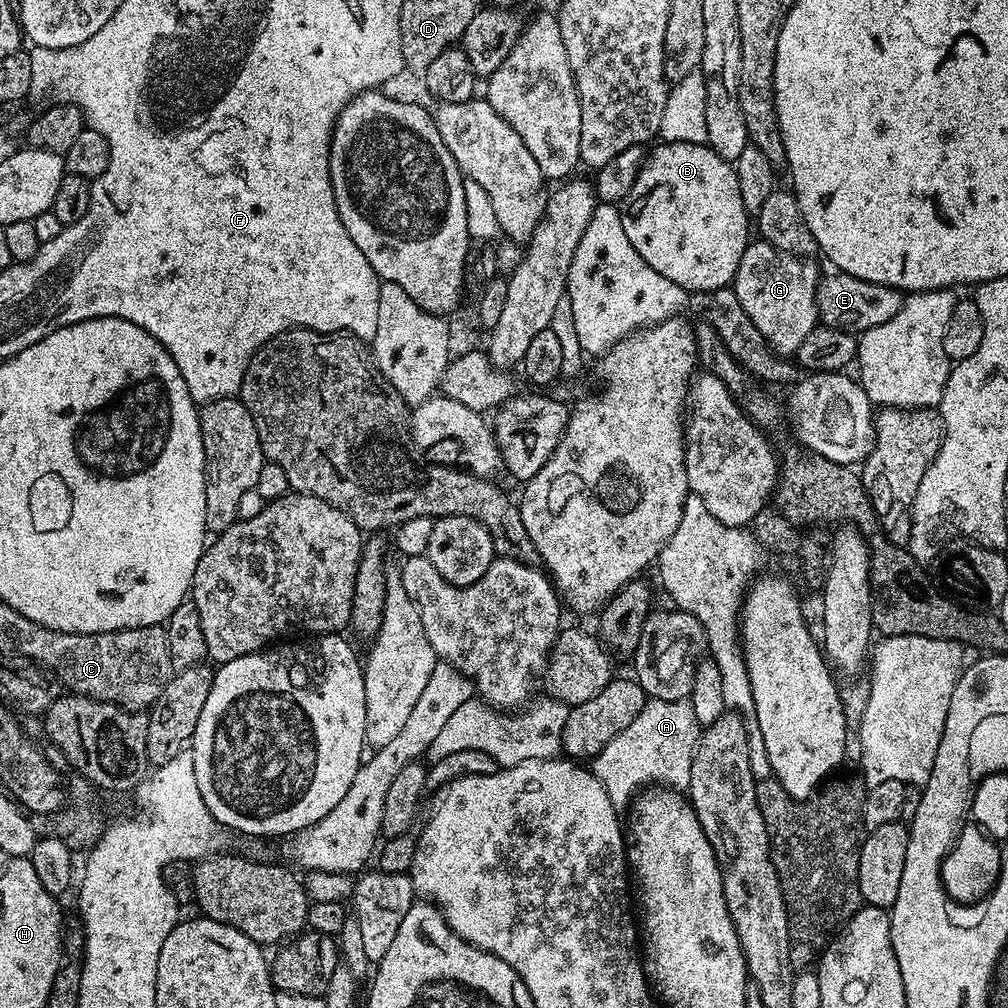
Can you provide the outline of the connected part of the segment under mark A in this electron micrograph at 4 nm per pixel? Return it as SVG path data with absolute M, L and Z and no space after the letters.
M649 699L642 706L638 718L634 718L634 722L630 722L630 726L626 726L626 730L615 736L591 761L590 770L606 786L610 802L618 810L624 810L628 803L629 807L642 786L687 789L690 782L690 766L694 762L701 731L700 722L687 699Z

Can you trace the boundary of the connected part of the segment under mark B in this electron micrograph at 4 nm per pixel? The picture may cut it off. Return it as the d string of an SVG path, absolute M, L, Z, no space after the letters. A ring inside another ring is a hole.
M660 142L653 152L647 153L640 167L640 172L622 204L620 221L626 238L670 282L684 289L689 294L705 292L711 294L720 288L727 288L736 279L738 262L747 250L748 220L750 213L742 202L742 190L738 190L738 178L735 167L722 159L707 143L691 144L690 142Z

